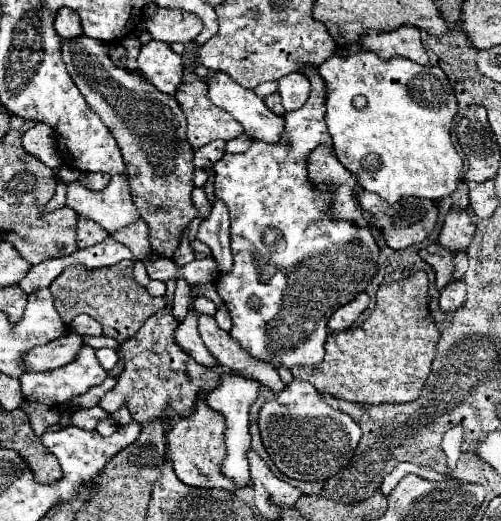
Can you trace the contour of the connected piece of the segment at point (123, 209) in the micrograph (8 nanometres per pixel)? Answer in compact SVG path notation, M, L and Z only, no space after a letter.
M125 175L111 177L109 185L101 191L91 191L79 181L69 183L67 207L75 209L87 219L93 219L107 233L115 233L139 219L139 211L131 201Z

